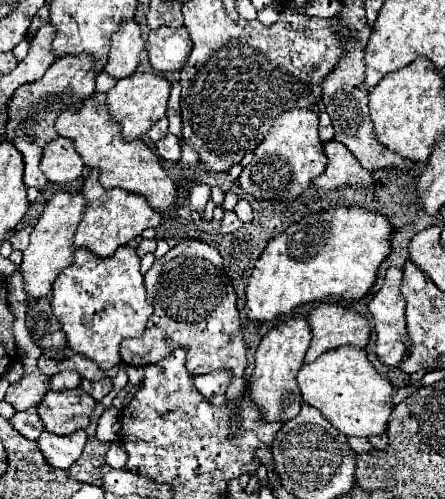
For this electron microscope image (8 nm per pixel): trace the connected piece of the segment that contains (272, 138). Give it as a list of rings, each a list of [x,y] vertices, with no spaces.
[[[290,109],[278,115],[264,141],[256,147],[254,159],[240,173],[240,189],[256,201],[292,201],[326,169],[326,155],[318,139],[318,115],[314,111]]]

